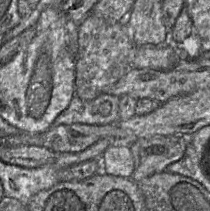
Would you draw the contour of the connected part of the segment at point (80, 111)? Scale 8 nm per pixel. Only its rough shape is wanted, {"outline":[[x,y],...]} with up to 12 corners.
{"outline":[[74,95],[52,127],[119,122],[119,97]]}

